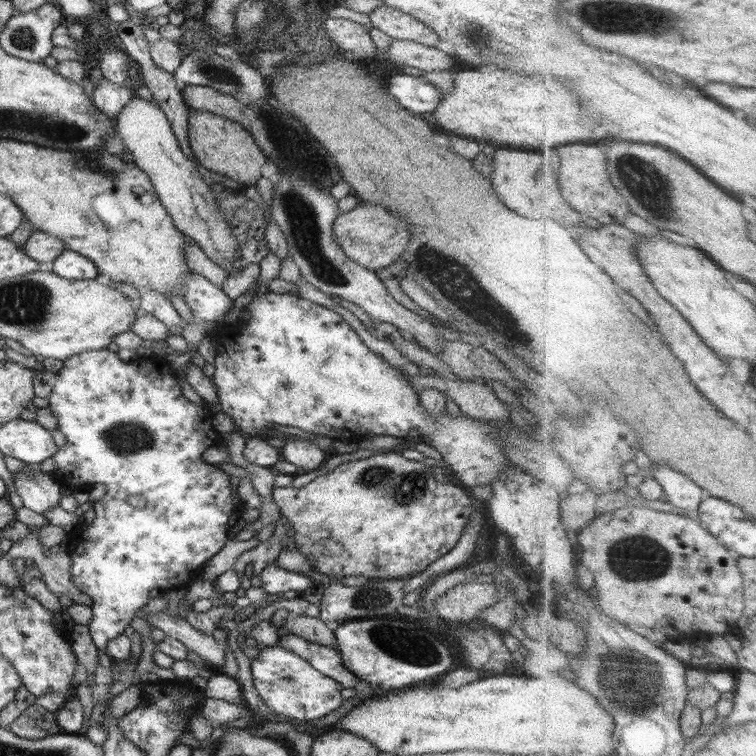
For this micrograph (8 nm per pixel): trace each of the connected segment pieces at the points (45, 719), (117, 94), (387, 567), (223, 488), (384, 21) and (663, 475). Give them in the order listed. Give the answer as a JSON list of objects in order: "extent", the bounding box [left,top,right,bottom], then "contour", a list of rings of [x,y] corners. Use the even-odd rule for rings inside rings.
[{"extent":[9,704,62,740],"contour":[[[38,704],[30,705],[9,728],[20,738],[38,740],[62,732],[58,726],[55,713]]]},{"extent":[93,78,134,119],"contour":[[[103,78],[94,88],[93,103],[108,118],[115,119],[134,96],[131,93],[131,87],[131,83],[124,82],[124,85],[116,85]]]},{"extent":[272,450,474,580],"contour":[[[390,450],[386,454],[375,454],[368,458],[363,457],[359,460],[352,460],[341,463],[332,471],[314,478],[310,483],[300,488],[289,487],[274,487],[272,498],[280,507],[283,517],[289,520],[294,528],[294,538],[296,548],[302,552],[312,562],[315,570],[326,574],[332,580],[341,580],[344,576],[365,576],[369,579],[399,579],[409,578],[415,574],[422,573],[430,564],[435,562],[440,556],[444,556],[450,552],[458,542],[463,526],[466,524],[470,513],[474,510],[472,507],[472,494],[467,488],[460,488],[449,481],[439,483],[432,475],[431,467],[423,461],[414,461],[400,455],[400,450]]]},{"extent":[48,349,241,650],"contour":[[[108,349],[90,350],[76,354],[74,357],[63,361],[62,368],[56,374],[56,382],[52,385],[52,392],[48,397],[48,408],[57,418],[57,428],[66,437],[67,443],[58,449],[53,459],[56,461],[55,469],[50,472],[59,483],[64,486],[72,486],[74,490],[89,490],[95,484],[105,484],[106,493],[104,497],[95,503],[95,518],[90,525],[79,527],[78,536],[82,538],[83,545],[74,552],[70,552],[71,557],[71,579],[78,590],[87,594],[92,600],[91,610],[93,617],[87,625],[91,632],[94,644],[98,649],[104,650],[106,645],[117,636],[123,634],[124,629],[131,620],[140,612],[140,609],[146,606],[150,600],[150,592],[153,588],[162,591],[170,589],[180,589],[187,587],[200,576],[202,568],[206,562],[212,560],[213,556],[222,550],[224,544],[228,540],[228,520],[232,514],[241,515],[241,508],[238,505],[234,508],[234,497],[232,497],[232,489],[230,489],[229,475],[224,472],[220,465],[206,463],[202,459],[202,453],[210,446],[219,446],[222,435],[213,427],[213,422],[217,420],[217,415],[206,406],[199,406],[191,402],[182,394],[182,388],[176,376],[176,369],[166,372],[166,368],[149,369],[147,362],[145,367],[139,365],[138,360],[122,361],[119,356],[110,352]],[[140,494],[146,499],[144,508],[136,509],[126,502],[127,496]]]},{"extent":[368,5,440,47],"contour":[[[380,5],[368,13],[370,22],[384,34],[396,40],[412,41],[429,47],[438,46],[440,37],[427,24],[397,8]]]},{"extent":[655,464,710,515],"contour":[[[665,464],[658,466],[659,471],[655,477],[664,485],[668,500],[681,508],[681,512],[698,515],[702,502],[710,496],[710,493],[693,478],[674,470],[671,466]]]}]

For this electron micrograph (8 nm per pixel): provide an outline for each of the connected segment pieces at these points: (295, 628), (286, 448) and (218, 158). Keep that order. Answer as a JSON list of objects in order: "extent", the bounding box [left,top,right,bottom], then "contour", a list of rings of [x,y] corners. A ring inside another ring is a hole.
[{"extent":[280,613,337,648],"contour":[[[288,613],[287,619],[284,621],[284,627],[280,632],[290,632],[300,636],[300,638],[305,638],[308,642],[337,648],[333,627],[322,622],[319,618]]]},{"extent":[280,438,328,472],"contour":[[[300,438],[285,440],[280,449],[281,458],[295,464],[298,470],[310,472],[321,468],[328,460],[328,452],[320,449],[314,441]]]},{"extent":[187,110,268,186],"contour":[[[190,110],[187,137],[191,153],[204,168],[210,168],[212,172],[223,174],[247,186],[255,185],[262,177],[260,168],[268,162],[268,158],[254,136],[236,122],[209,112]]]}]

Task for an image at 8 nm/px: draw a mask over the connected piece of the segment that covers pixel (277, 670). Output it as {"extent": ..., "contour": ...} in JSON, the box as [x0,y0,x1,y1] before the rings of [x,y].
{"extent":[250,645,343,721],"contour":[[[280,645],[262,646],[257,658],[250,663],[254,688],[264,704],[289,721],[309,721],[322,718],[342,704],[343,686],[316,670],[307,660]]]}

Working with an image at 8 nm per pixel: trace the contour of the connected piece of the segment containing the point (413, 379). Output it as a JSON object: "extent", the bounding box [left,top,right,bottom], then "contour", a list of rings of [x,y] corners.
{"extent":[407,374,511,422],"contour":[[[437,374],[414,375],[408,377],[407,380],[418,393],[425,388],[440,389],[445,392],[448,399],[458,404],[462,414],[472,419],[488,422],[511,421],[506,404],[502,403],[496,397],[496,393],[483,382],[464,381],[460,378],[450,380],[439,377]]]}

